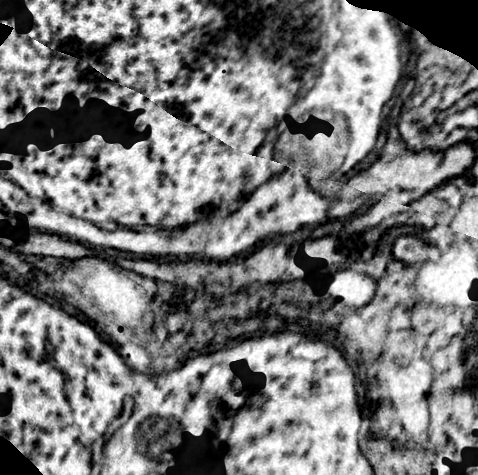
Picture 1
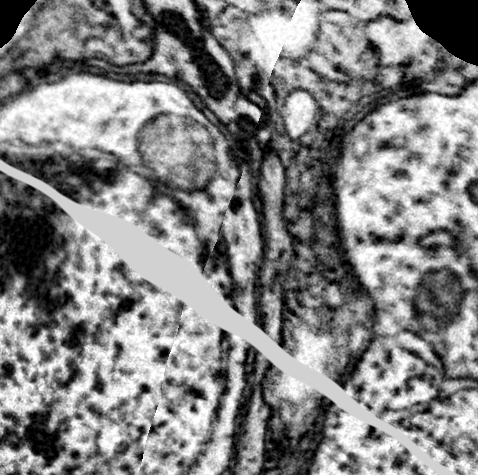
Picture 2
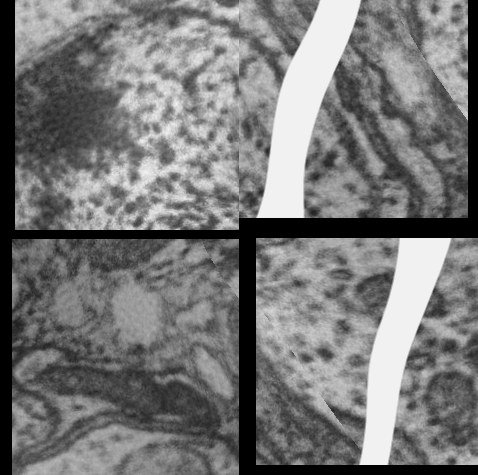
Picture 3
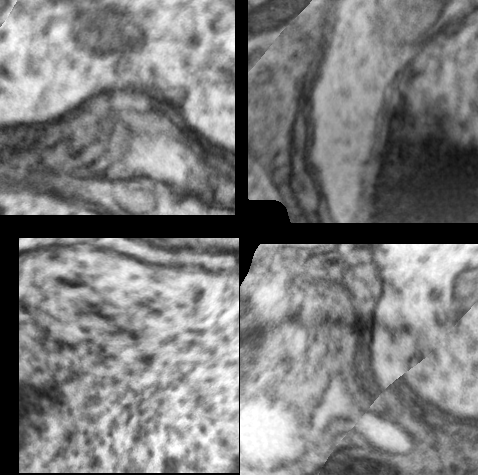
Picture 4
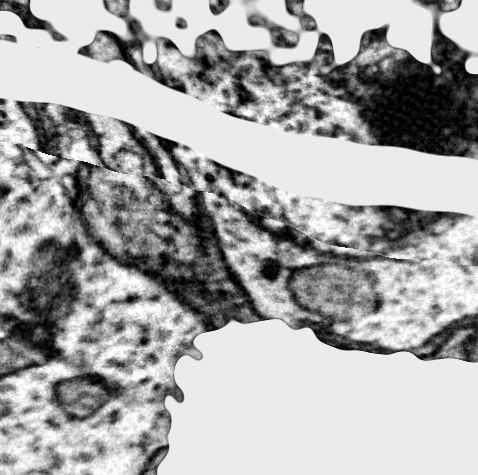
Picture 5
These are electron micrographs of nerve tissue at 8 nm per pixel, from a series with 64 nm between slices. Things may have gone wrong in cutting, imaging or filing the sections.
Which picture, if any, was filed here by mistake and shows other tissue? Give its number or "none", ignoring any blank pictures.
none

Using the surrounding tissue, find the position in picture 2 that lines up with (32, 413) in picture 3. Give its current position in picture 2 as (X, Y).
(128, 33)

